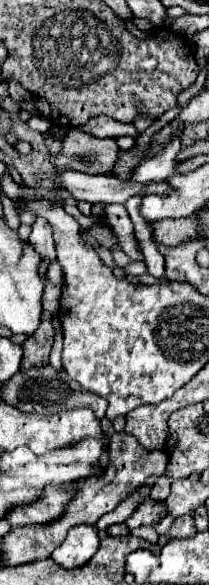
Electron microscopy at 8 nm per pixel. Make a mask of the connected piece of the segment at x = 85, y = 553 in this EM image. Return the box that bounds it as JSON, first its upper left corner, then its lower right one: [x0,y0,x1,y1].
[51,524,99,568]

